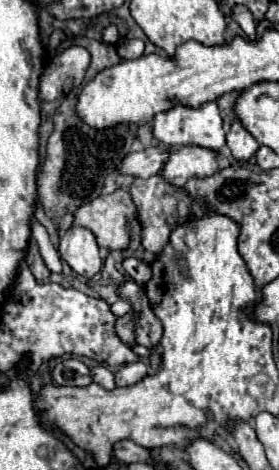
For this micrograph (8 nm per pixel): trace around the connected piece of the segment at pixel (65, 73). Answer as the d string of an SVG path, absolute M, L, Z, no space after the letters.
M71 46L61 54L53 56L41 74L39 98L49 102L69 94L71 88L83 82L89 64L91 64L91 54L83 46Z

